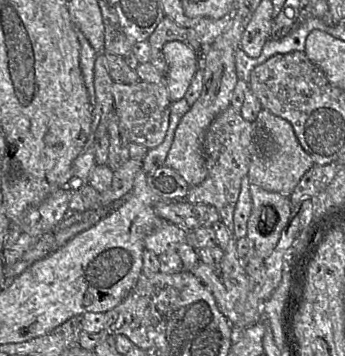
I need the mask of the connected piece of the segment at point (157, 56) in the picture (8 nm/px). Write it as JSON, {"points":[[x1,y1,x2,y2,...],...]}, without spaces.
{"points":[[165,17,158,24,147,41,151,47,150,61,148,63,155,66,161,74,165,74,168,69,162,51,163,46,167,42,179,41,181,43,185,43,190,46,197,55,201,55,205,49,195,30,181,27,168,17]]}

